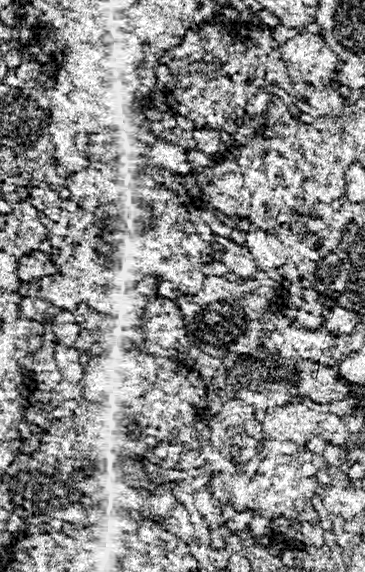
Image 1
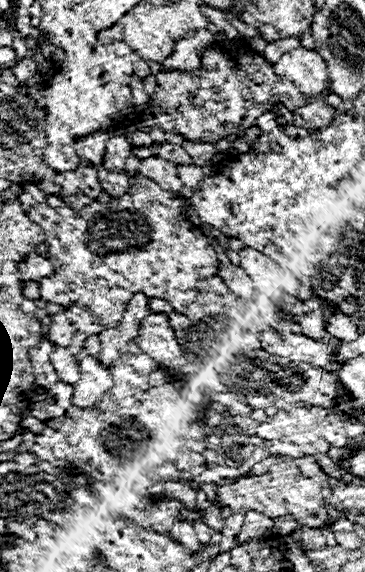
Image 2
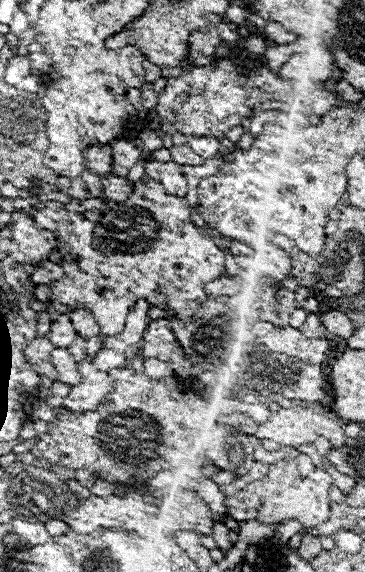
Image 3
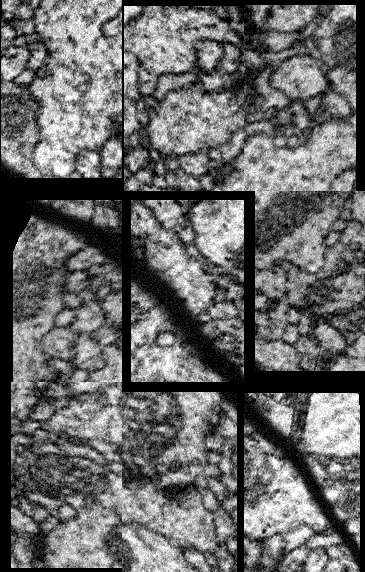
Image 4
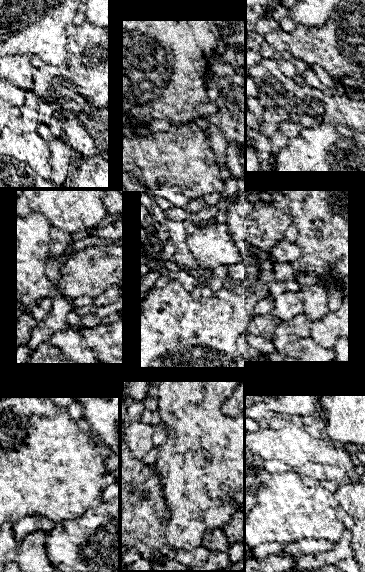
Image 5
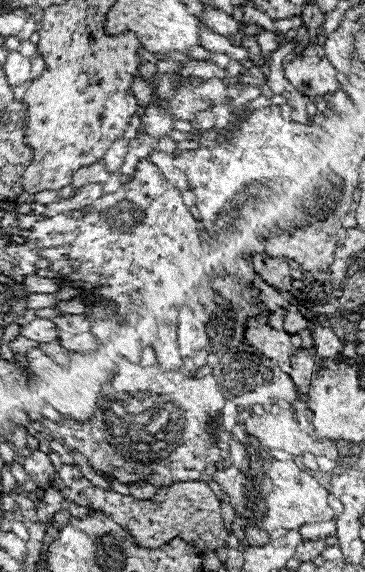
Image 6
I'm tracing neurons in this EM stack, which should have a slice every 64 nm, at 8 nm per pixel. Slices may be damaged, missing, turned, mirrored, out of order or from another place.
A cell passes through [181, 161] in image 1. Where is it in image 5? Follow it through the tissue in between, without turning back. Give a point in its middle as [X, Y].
[69, 340]

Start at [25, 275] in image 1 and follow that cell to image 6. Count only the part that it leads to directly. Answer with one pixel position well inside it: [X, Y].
[37, 285]

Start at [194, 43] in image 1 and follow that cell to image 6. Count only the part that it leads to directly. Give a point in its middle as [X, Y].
[221, 22]

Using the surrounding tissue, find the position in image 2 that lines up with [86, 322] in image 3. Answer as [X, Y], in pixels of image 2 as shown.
[84, 321]

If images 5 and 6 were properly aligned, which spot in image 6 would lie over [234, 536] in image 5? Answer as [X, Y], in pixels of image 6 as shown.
[114, 160]

